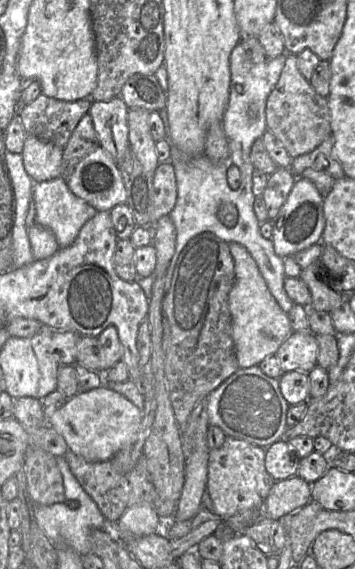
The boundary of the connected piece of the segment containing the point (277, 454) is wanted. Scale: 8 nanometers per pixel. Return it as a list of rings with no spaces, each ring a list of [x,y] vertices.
[[[279,440],[266,448],[265,467],[275,481],[298,475],[300,460],[288,440]]]

